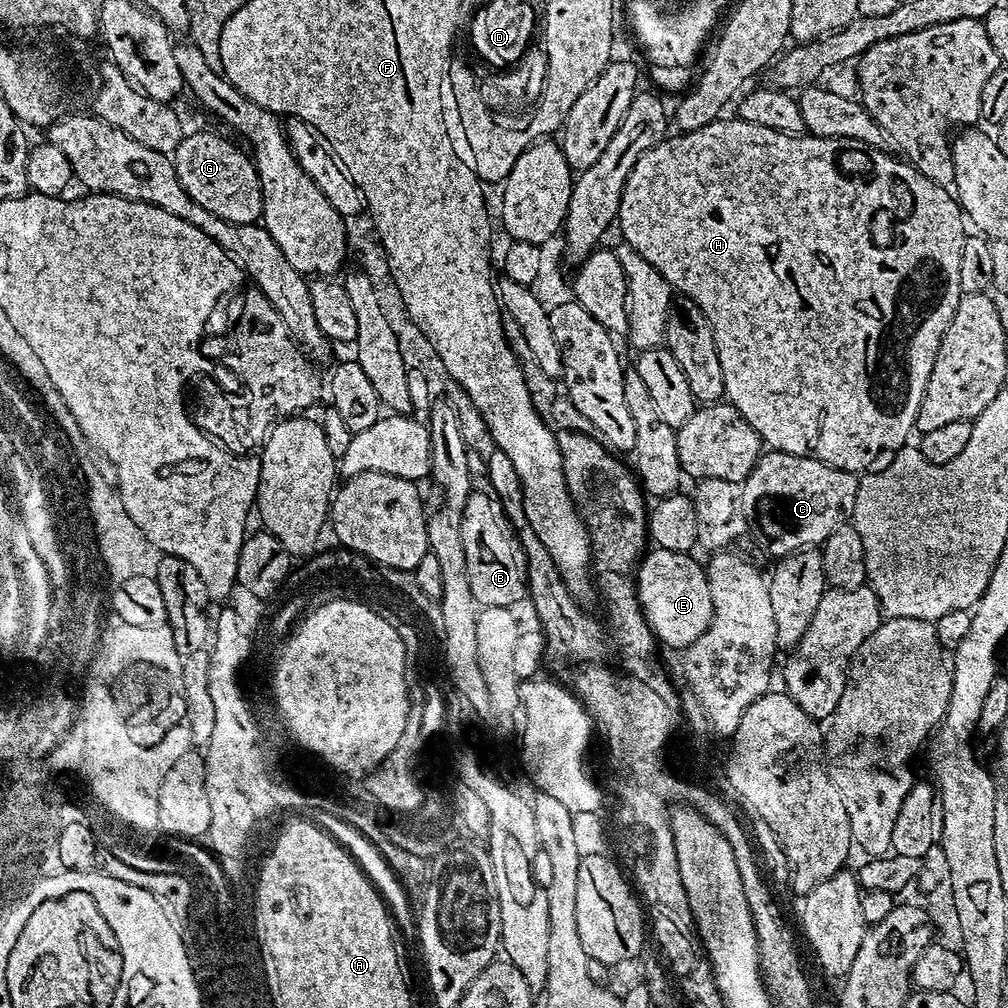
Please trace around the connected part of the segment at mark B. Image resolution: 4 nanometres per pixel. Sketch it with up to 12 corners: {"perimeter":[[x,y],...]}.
{"perimeter":[[472,491],[462,518],[477,605],[528,593],[527,557],[494,494]]}

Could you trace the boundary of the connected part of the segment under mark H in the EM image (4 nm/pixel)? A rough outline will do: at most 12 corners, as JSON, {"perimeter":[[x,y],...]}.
{"perimeter":[[721,118],[616,219],[769,449],[881,472],[966,217],[877,145]]}

